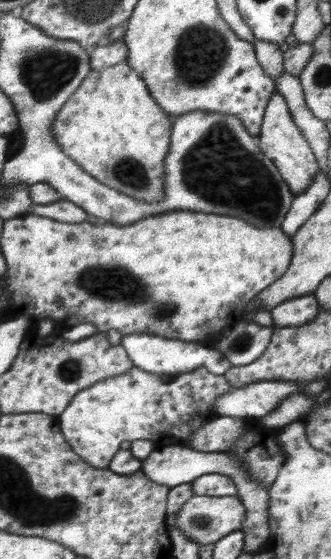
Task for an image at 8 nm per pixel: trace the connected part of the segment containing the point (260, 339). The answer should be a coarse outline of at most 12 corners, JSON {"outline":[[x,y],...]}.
{"outline":[[241,320],[213,348],[231,366],[253,363],[274,328]]}

